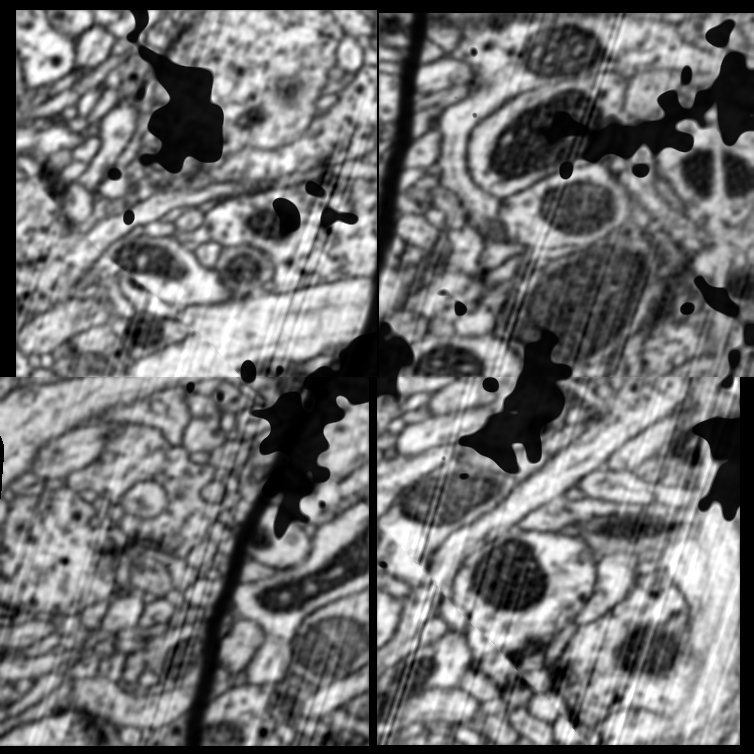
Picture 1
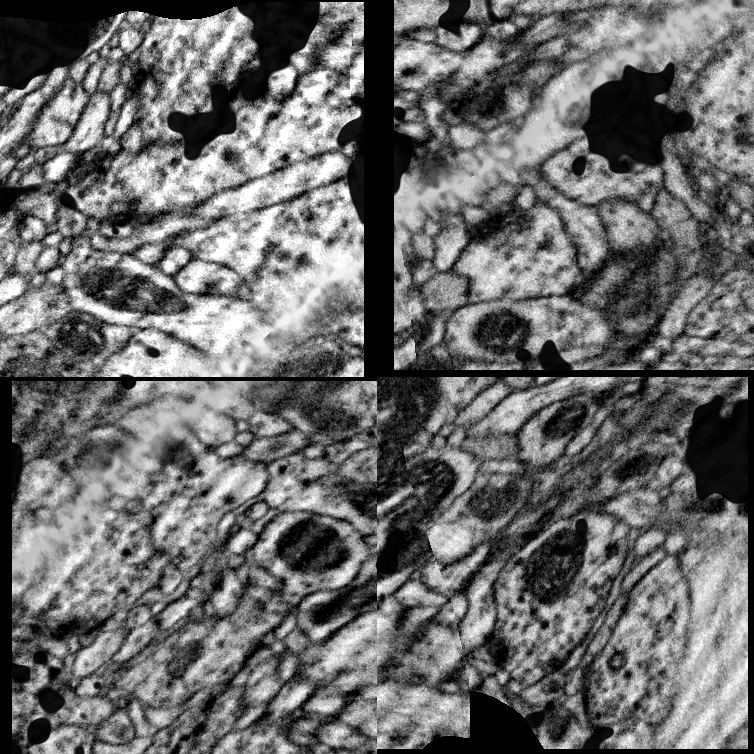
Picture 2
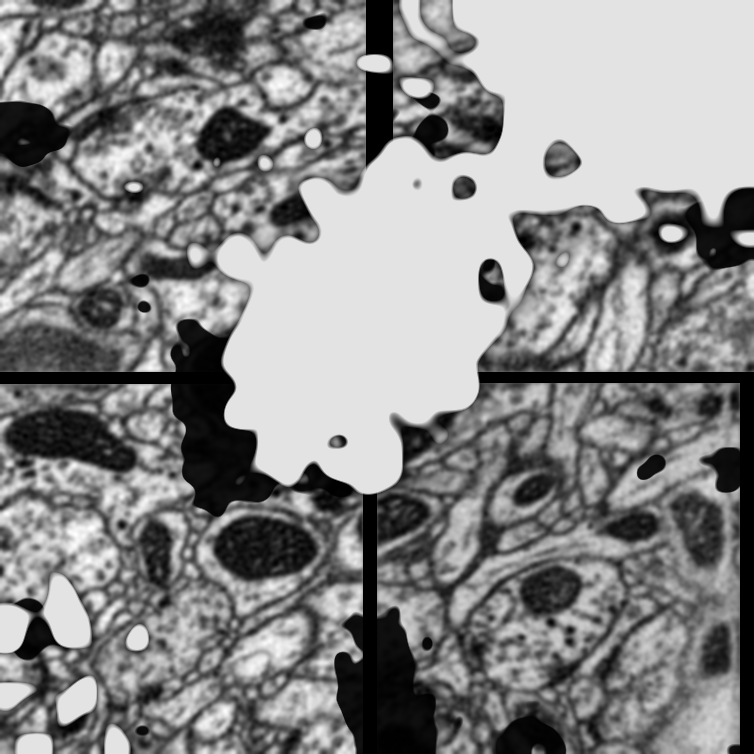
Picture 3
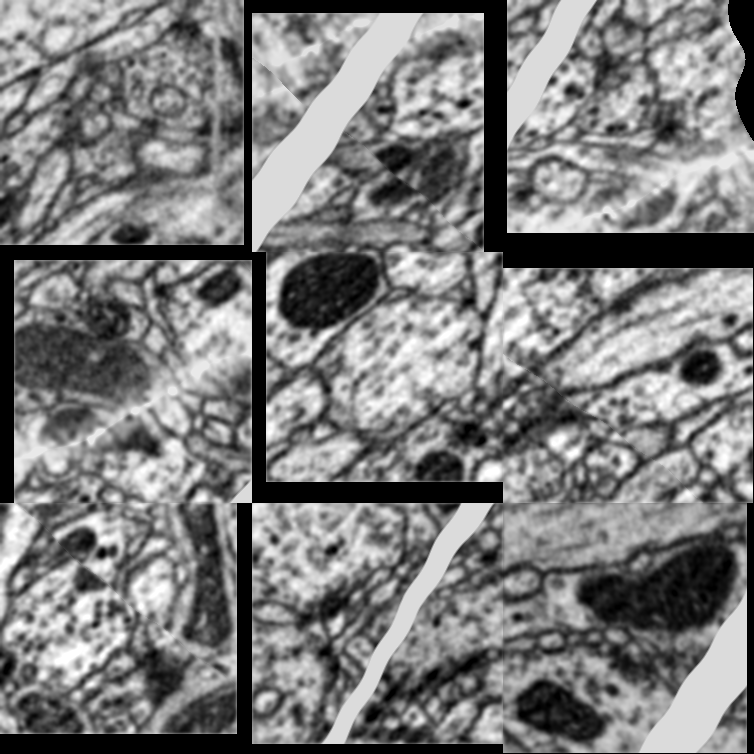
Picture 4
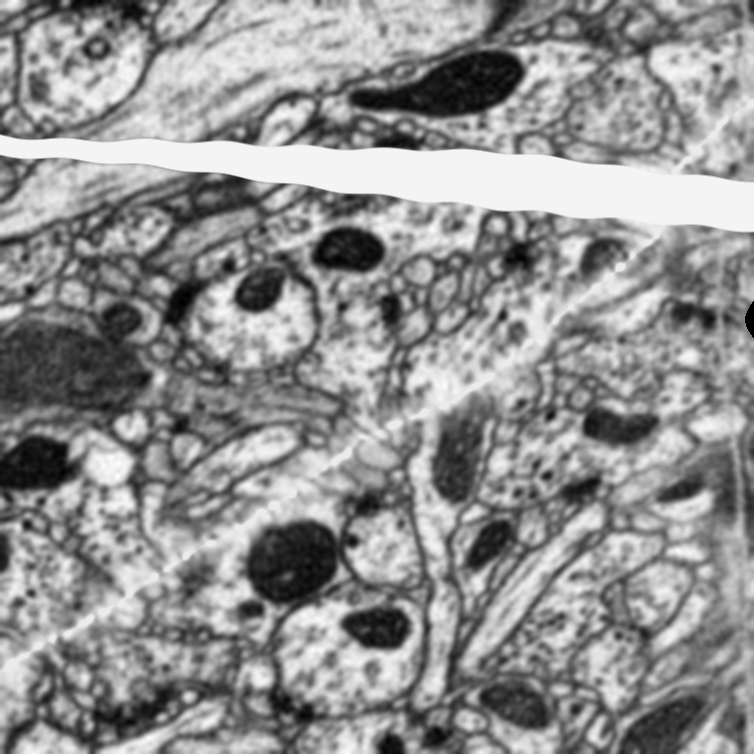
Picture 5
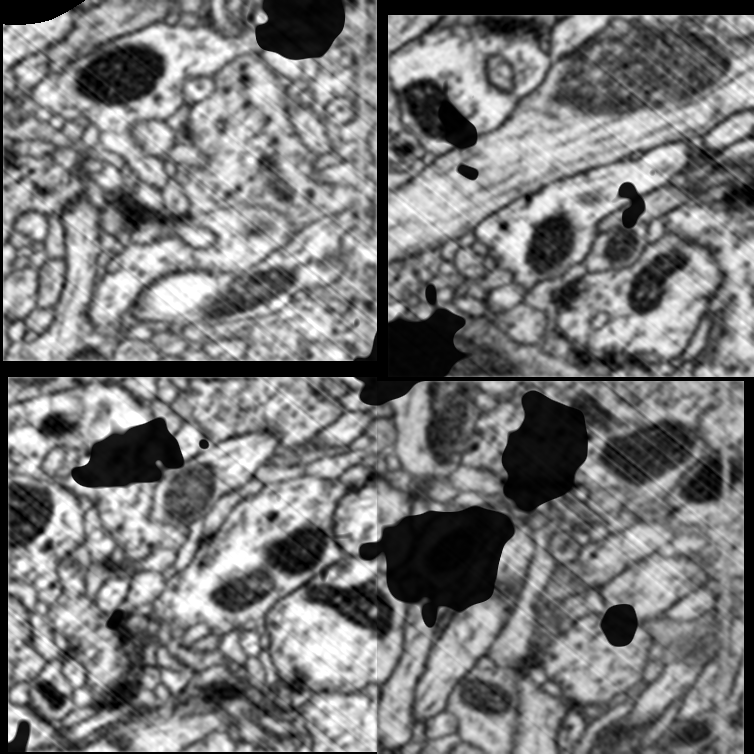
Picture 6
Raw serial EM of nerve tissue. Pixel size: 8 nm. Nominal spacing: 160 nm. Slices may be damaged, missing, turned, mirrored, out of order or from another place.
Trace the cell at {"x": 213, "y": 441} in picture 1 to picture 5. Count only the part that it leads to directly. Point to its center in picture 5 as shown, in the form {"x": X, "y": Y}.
{"x": 133, "y": 426}

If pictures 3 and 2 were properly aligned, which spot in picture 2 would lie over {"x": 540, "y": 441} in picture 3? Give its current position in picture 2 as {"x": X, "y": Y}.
{"x": 546, "y": 390}

